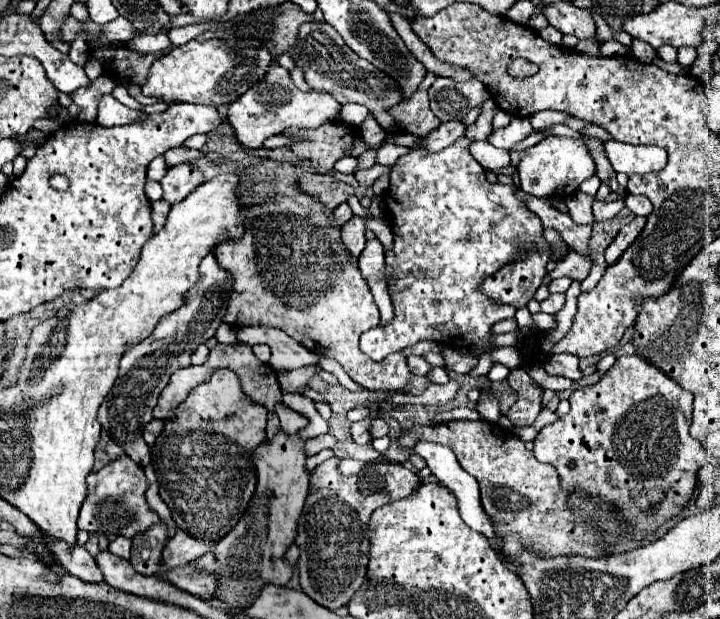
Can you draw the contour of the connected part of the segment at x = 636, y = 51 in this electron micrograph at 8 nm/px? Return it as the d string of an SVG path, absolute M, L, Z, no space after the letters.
M633 39L633 55L635 55L639 61L643 61L643 63L651 63L657 53L655 53L655 49L653 49L649 43L645 43L645 41L641 41L641 39Z

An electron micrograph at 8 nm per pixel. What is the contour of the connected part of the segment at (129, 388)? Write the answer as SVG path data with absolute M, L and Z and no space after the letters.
M209 253L199 265L197 285L193 285L193 289L185 293L181 309L161 317L161 323L157 323L153 333L139 345L125 351L125 355L121 357L119 377L109 395L105 397L103 405L99 407L99 423L103 425L107 435L141 467L147 467L151 463L149 447L143 441L143 429L153 419L153 407L157 405L161 391L177 369L191 365L189 357L195 347L213 337L225 315L231 289L233 281L229 273L221 269L215 261L215 255Z

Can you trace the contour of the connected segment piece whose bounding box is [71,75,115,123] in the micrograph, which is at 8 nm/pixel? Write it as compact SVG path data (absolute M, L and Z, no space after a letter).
M101 75L97 81L93 81L89 87L85 89L77 89L71 97L73 103L81 109L77 119L83 123L93 123L97 117L97 101L101 95L111 93L115 87L115 81L109 75Z

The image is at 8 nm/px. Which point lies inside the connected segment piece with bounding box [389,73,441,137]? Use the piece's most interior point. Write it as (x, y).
(414, 116)

